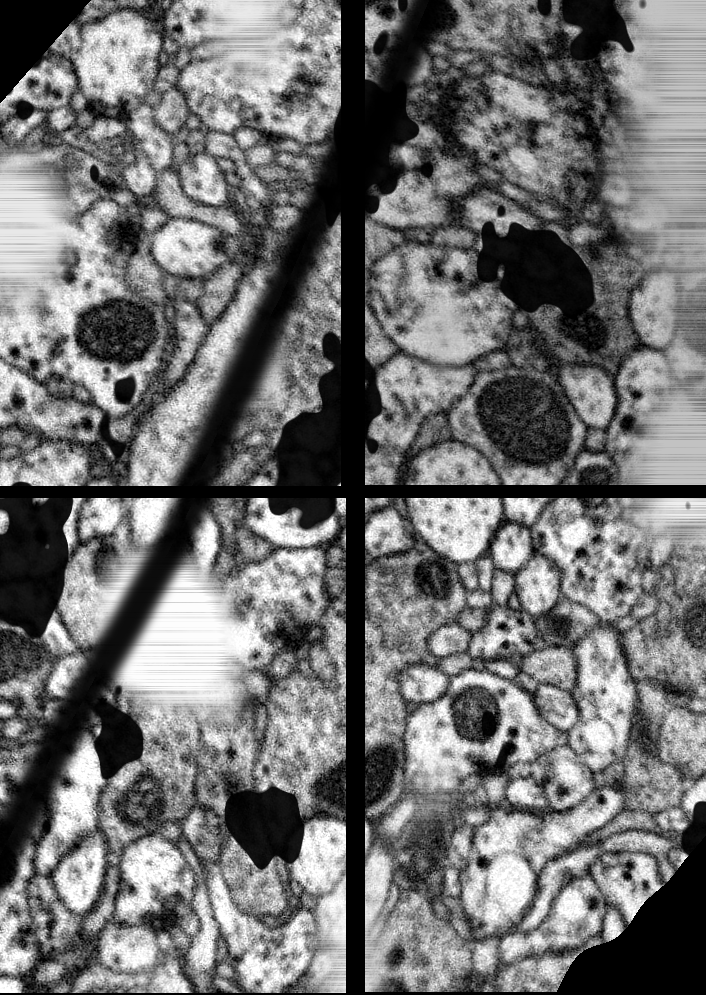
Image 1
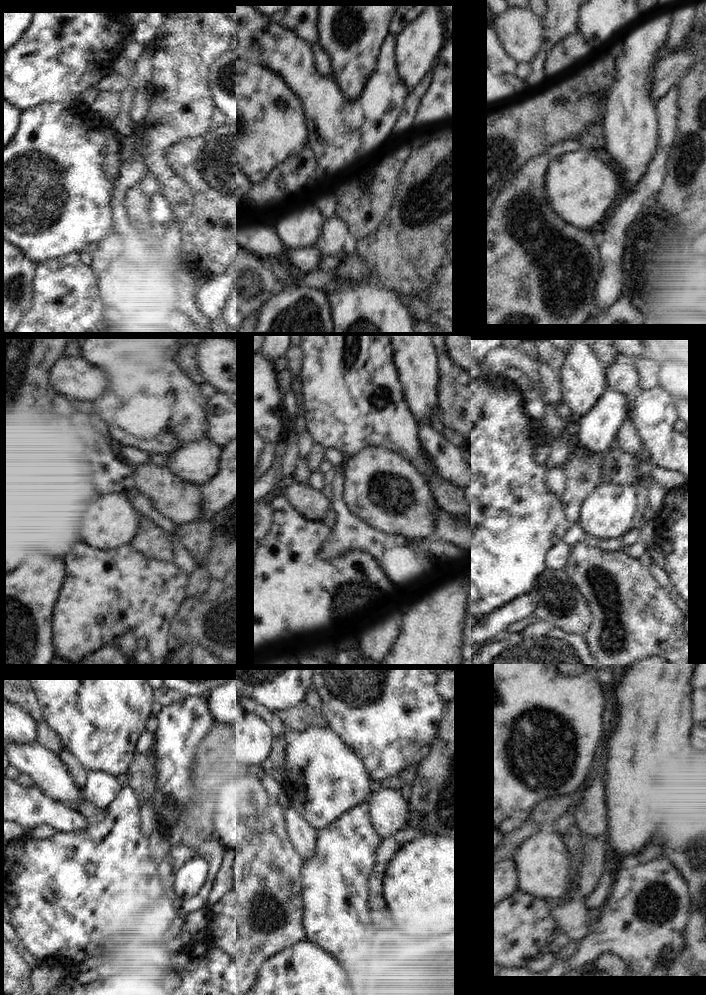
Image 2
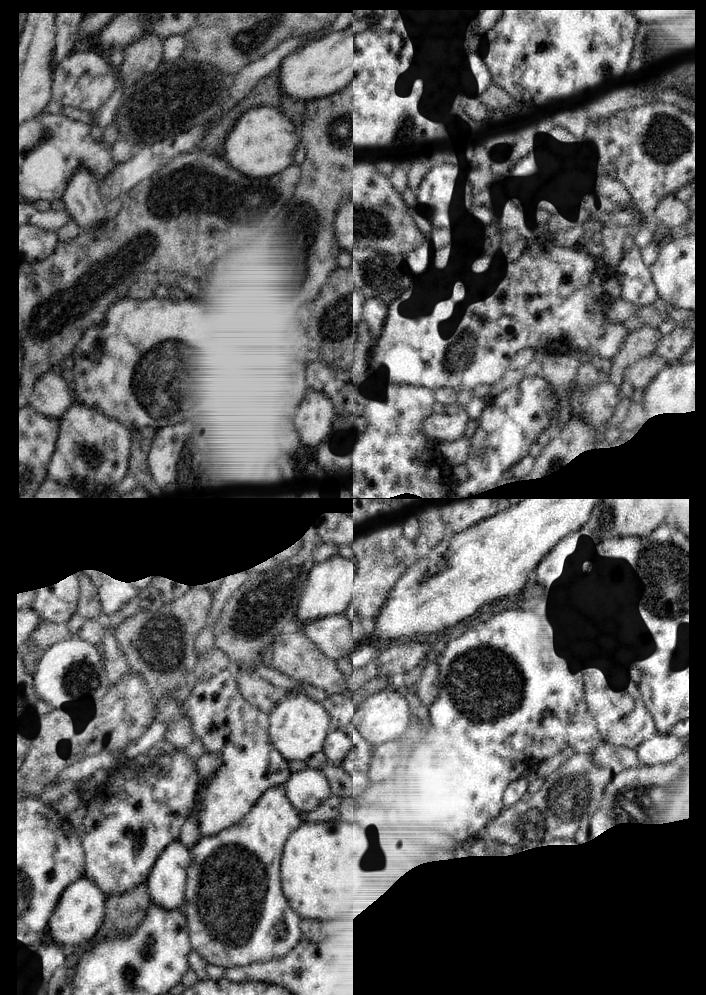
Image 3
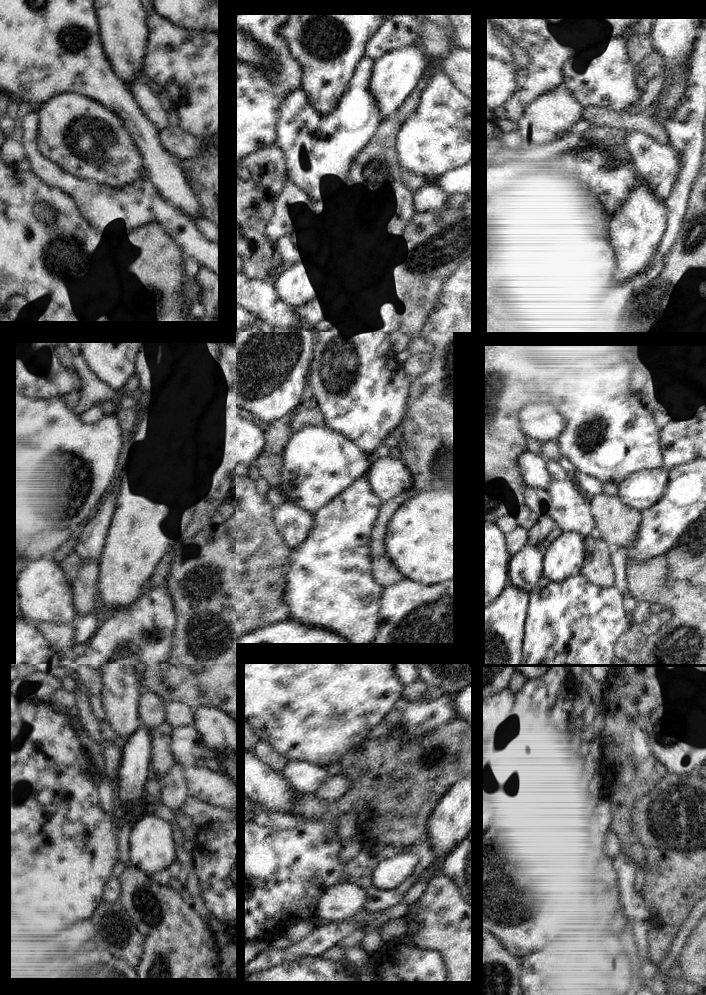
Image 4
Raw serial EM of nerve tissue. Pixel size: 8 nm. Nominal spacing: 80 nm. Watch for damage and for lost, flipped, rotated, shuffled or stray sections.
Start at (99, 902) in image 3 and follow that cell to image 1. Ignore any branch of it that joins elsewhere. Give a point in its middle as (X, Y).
(654, 302)

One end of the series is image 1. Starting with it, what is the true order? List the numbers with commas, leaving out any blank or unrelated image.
1, 4, 2, 3

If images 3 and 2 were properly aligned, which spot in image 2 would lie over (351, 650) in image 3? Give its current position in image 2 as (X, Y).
(179, 452)

